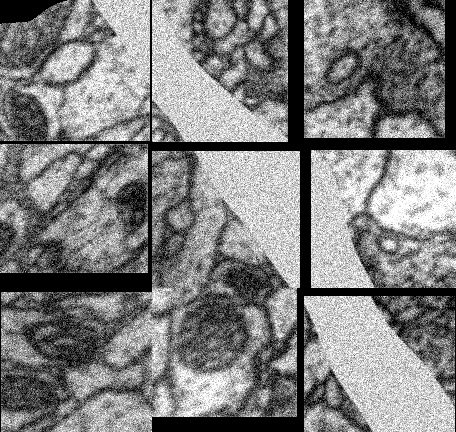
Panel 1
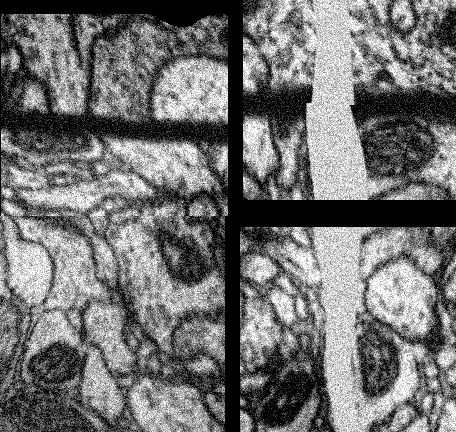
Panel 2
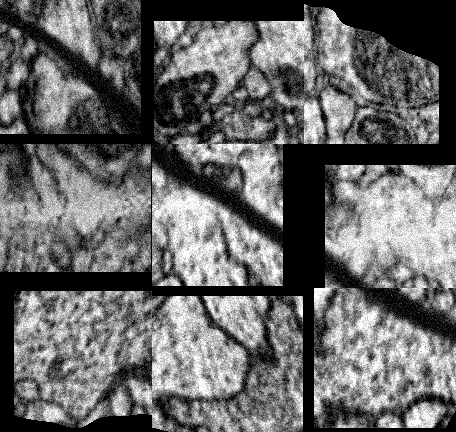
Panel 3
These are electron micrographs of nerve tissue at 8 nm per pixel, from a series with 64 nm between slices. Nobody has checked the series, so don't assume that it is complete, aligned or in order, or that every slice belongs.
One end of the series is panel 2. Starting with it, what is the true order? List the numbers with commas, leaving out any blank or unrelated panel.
2, 3, 1

